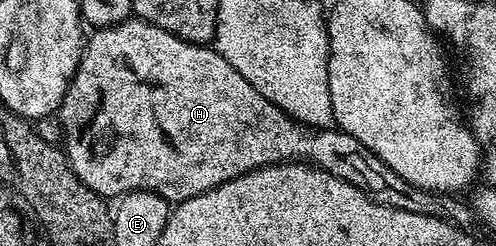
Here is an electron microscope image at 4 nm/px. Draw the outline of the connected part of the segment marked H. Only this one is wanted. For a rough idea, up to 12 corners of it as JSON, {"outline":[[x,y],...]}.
{"outline":[[95,29],[60,104],[105,198],[175,206],[303,162],[376,204],[478,224],[358,138],[310,128],[215,47]]}

